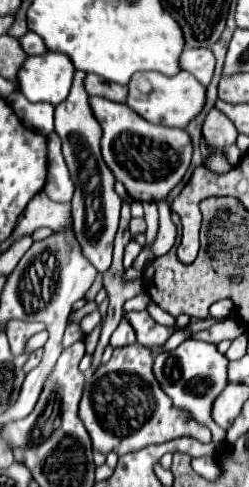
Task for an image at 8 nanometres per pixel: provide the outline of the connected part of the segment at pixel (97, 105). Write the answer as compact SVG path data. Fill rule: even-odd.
M91 96L89 106L101 124L101 154L115 180L123 182L127 194L137 202L157 202L161 198L167 198L189 168L193 152L189 134L181 128L167 128L145 122L139 114L133 114L129 106L115 104L107 98Z

